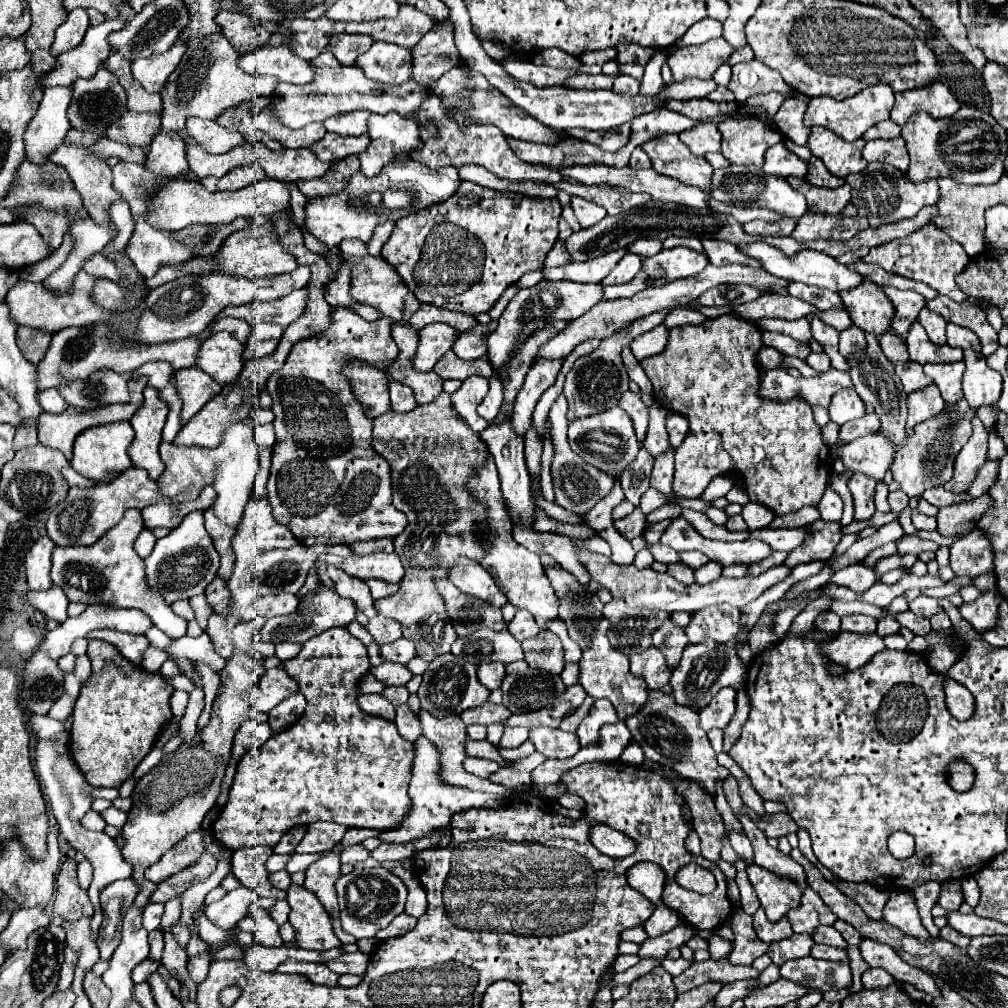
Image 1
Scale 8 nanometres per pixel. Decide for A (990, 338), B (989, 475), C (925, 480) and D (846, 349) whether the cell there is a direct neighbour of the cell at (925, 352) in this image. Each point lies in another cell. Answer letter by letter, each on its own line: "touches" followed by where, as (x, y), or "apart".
A: apart
B: apart
C: apart
D: apart

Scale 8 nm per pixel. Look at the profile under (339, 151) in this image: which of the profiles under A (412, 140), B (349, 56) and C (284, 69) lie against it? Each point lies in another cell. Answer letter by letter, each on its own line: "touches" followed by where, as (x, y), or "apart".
A: touches (368, 143)
B: apart
C: apart

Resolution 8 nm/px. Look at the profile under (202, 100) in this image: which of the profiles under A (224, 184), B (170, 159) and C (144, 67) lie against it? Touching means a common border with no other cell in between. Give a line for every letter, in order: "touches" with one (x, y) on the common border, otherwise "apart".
A: apart
B: touches (171, 132)
C: touches (175, 68)

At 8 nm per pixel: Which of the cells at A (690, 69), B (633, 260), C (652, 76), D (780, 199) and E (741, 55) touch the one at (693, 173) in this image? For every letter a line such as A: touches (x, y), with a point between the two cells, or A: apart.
A: apart
B: apart
C: apart
D: touches (711, 181)
E: apart

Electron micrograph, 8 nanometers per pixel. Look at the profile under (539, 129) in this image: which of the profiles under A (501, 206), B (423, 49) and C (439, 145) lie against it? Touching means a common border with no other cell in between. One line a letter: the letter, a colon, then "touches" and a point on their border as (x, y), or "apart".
A: apart
B: touches (441, 76)
C: touches (468, 123)

